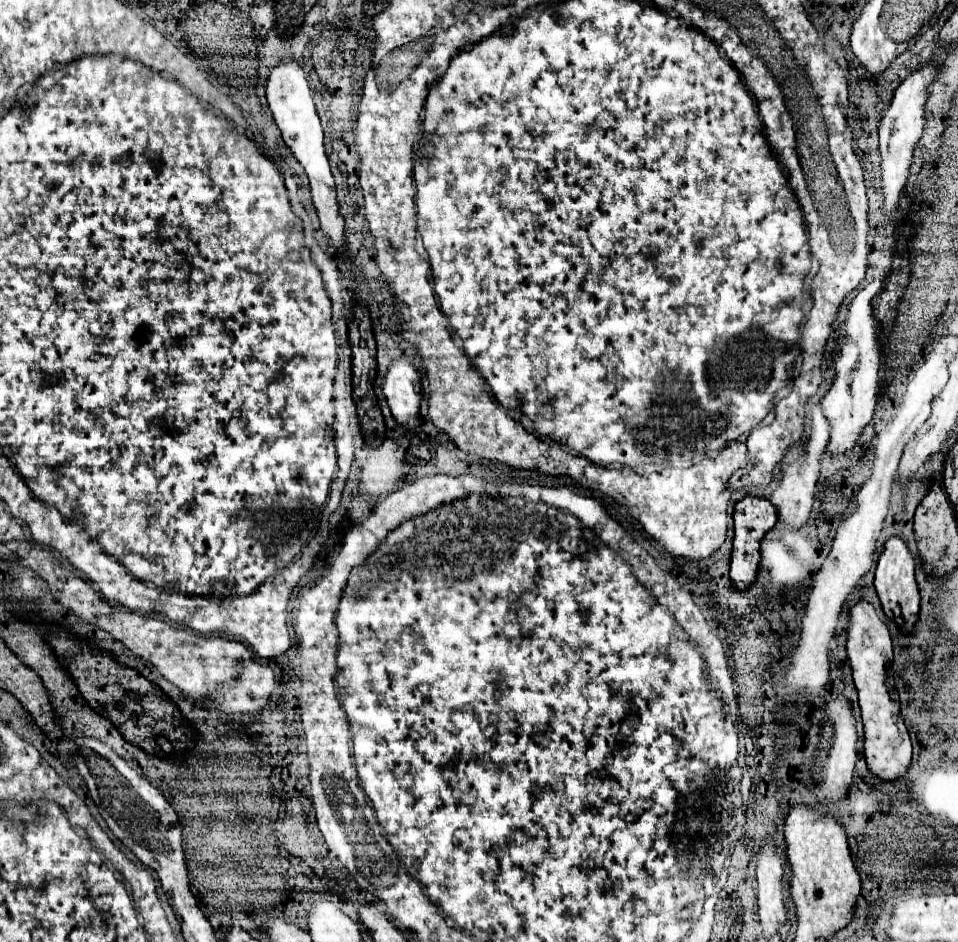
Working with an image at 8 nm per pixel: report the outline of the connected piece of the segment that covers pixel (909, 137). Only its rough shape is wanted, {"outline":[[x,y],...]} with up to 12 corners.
{"outline":[[922,66],[906,78],[880,120],[882,214],[902,196],[924,126]]}

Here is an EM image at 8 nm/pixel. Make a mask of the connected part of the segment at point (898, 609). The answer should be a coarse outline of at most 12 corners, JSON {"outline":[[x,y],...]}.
{"outline":[[900,536],[884,542],[876,592],[904,632],[918,620],[914,558]]}

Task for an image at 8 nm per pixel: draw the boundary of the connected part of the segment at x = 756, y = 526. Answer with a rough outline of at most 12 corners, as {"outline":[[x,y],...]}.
{"outline":[[764,496],[734,506],[730,578],[748,588],[758,572],[760,540],[778,522]]}

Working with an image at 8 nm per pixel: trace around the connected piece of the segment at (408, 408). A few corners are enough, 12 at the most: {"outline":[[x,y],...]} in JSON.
{"outline":[[406,354],[386,370],[382,392],[406,430],[418,424],[422,376]]}

